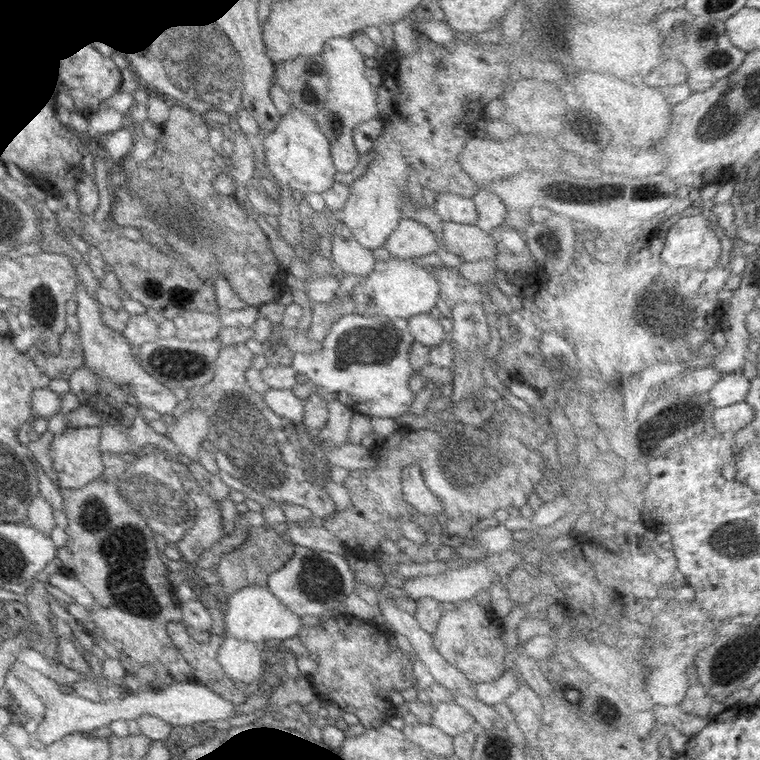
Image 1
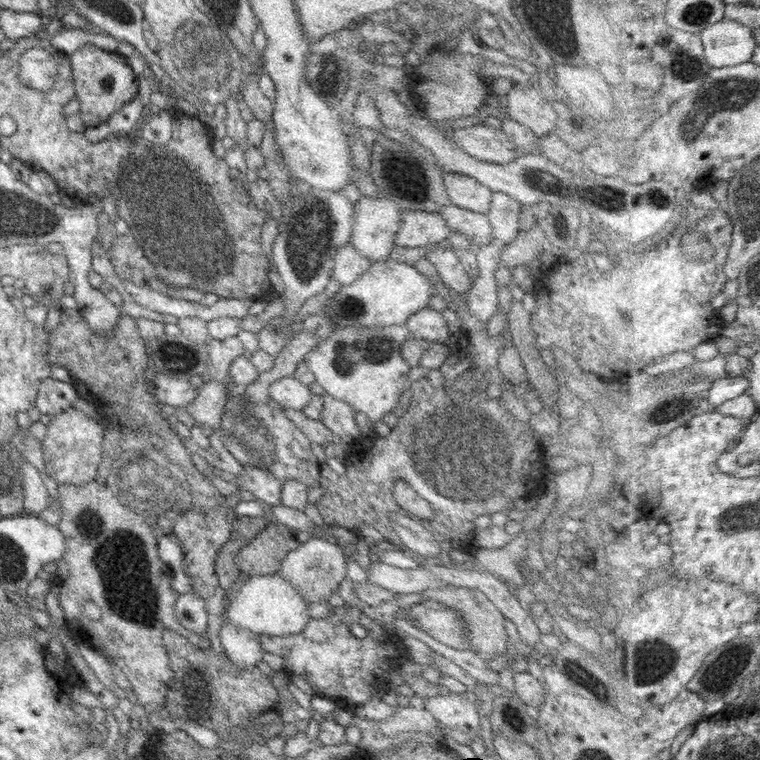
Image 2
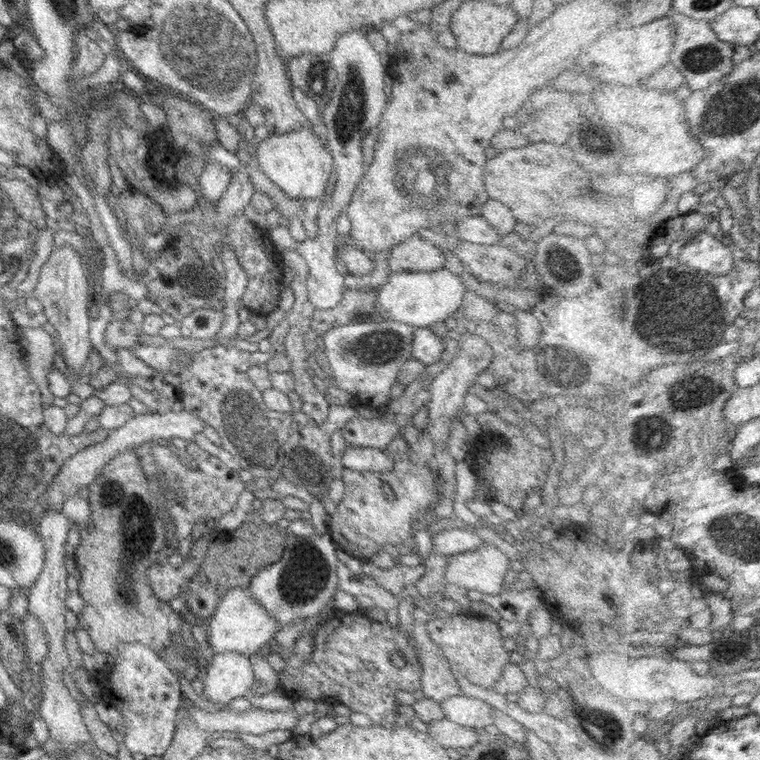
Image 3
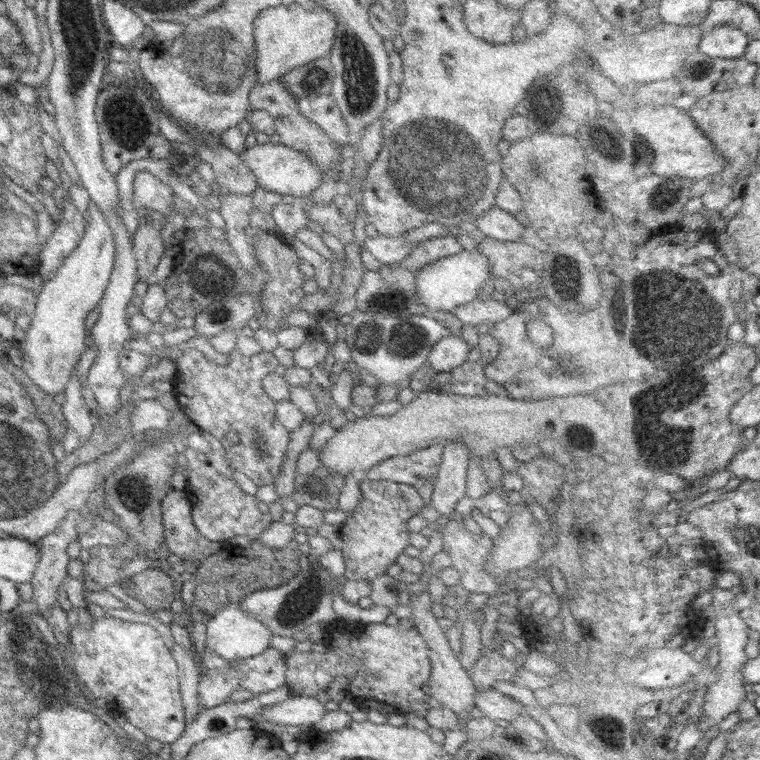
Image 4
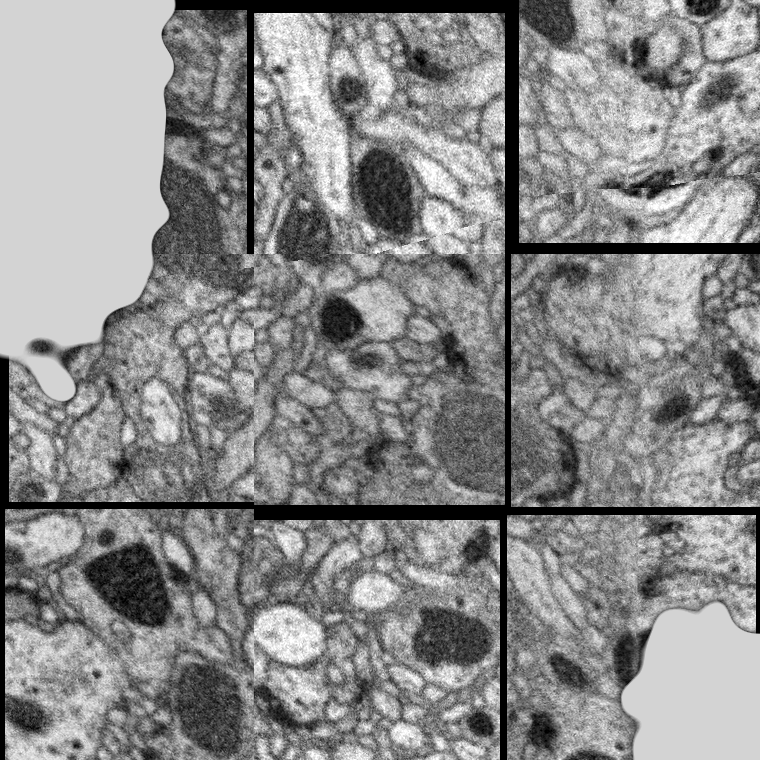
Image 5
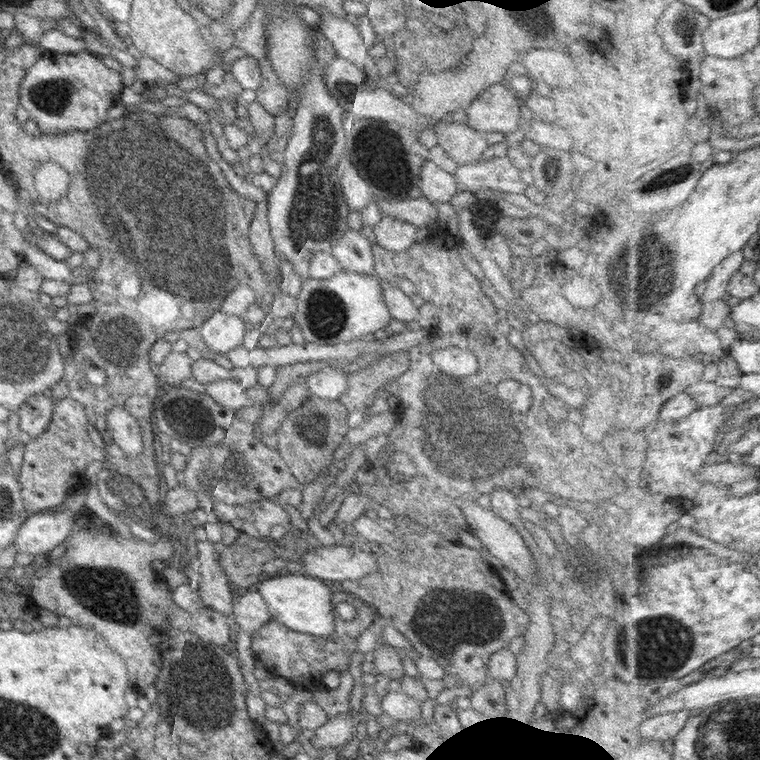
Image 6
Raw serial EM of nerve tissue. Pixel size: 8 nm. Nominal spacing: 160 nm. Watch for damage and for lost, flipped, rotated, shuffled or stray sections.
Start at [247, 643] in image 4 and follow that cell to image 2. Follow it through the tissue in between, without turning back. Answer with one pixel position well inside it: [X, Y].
[267, 605]

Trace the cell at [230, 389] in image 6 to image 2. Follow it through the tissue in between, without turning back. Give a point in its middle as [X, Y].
[205, 410]

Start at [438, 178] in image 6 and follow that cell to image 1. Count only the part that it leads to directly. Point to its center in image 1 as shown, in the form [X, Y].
[452, 209]

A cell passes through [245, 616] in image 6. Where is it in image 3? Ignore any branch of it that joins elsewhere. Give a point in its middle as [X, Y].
[225, 677]

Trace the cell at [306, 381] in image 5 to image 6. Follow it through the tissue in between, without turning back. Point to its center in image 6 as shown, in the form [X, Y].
[328, 384]

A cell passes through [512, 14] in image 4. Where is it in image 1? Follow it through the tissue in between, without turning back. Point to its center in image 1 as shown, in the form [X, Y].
[474, 2]

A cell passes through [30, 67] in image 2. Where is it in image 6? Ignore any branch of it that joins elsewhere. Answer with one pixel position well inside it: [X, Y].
[62, 93]

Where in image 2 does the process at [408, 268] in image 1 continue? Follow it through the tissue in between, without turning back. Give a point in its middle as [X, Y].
[385, 295]

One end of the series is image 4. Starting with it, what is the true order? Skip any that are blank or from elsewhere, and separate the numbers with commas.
4, 3, 1, 2, 5, 6

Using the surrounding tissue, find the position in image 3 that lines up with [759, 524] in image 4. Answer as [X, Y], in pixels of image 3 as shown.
[759, 525]

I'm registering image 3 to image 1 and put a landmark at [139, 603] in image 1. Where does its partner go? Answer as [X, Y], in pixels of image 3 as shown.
[138, 609]

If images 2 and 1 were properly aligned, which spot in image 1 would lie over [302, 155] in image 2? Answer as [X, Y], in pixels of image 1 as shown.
[301, 157]

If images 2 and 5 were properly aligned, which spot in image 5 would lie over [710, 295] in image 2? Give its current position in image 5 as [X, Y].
[713, 283]

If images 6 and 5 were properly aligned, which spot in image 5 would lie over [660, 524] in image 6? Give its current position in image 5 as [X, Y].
[666, 545]

